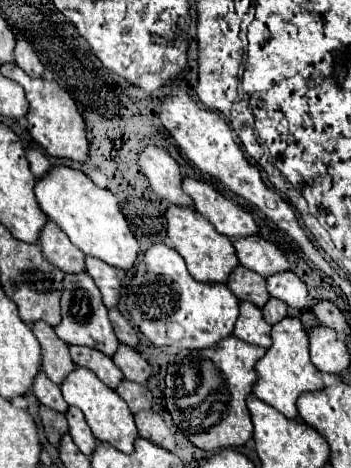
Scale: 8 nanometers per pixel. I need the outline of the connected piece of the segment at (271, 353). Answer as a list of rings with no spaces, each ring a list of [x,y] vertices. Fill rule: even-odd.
[[[287,316],[271,328],[271,346],[267,348],[265,356],[255,364],[255,374],[257,382],[253,384],[253,394],[269,406],[277,408],[287,418],[297,418],[295,402],[299,394],[323,388],[323,382],[319,380],[319,376],[315,376],[315,366],[309,360],[307,332],[303,330],[299,318]]]

